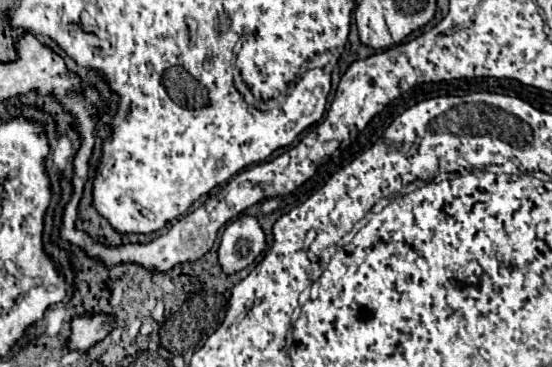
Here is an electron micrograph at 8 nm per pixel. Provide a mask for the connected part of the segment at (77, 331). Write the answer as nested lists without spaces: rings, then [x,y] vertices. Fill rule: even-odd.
[[[91,315],[91,317],[77,317],[71,321],[71,337],[69,345],[79,351],[87,351],[97,341],[109,335],[111,319],[107,315]]]

